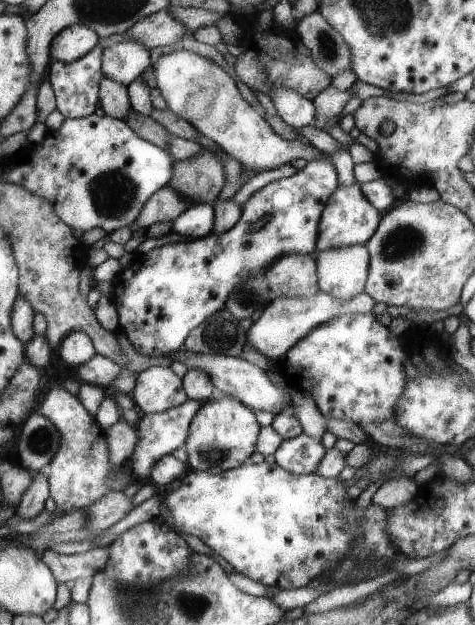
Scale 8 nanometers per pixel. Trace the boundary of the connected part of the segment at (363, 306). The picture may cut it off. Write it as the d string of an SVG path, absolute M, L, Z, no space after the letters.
M318 291L310 298L300 297L275 297L274 300L263 309L263 313L248 330L247 342L256 350L262 352L270 359L282 361L284 355L292 348L299 338L302 338L310 329L314 329L319 322L328 321L329 318L343 314L370 313L375 302L373 298L364 292L355 294L348 301L332 298L330 295Z

